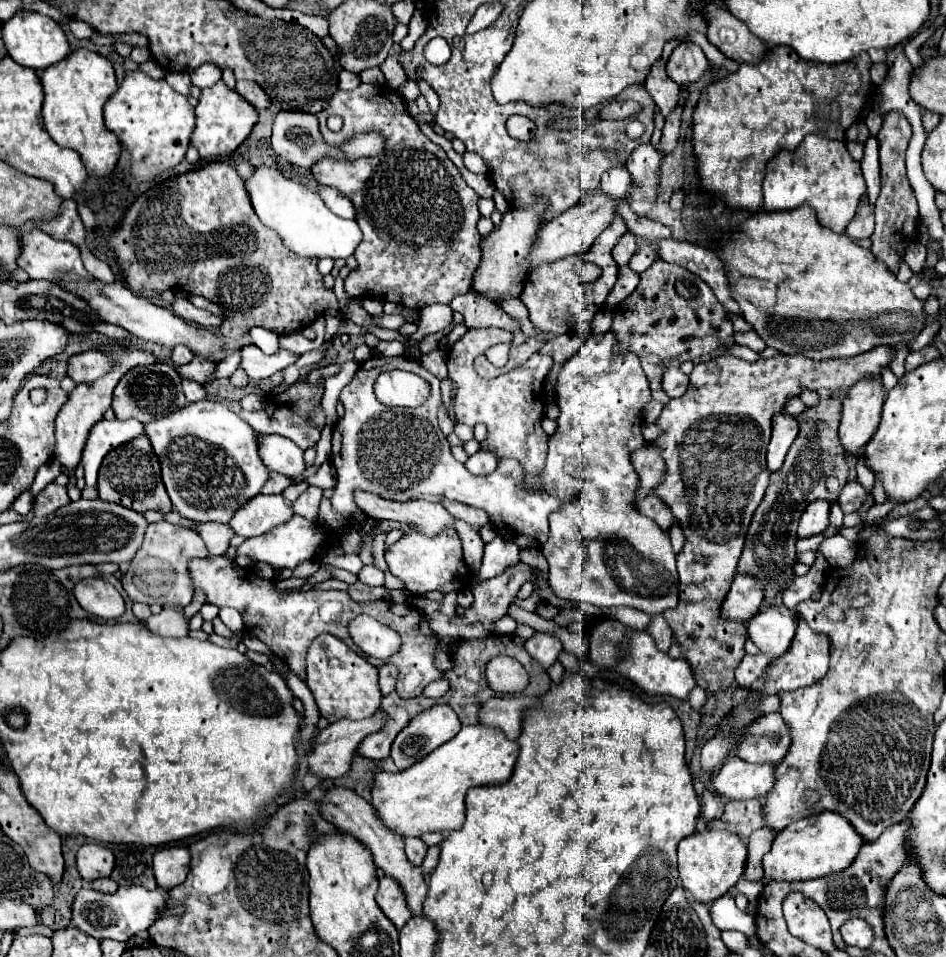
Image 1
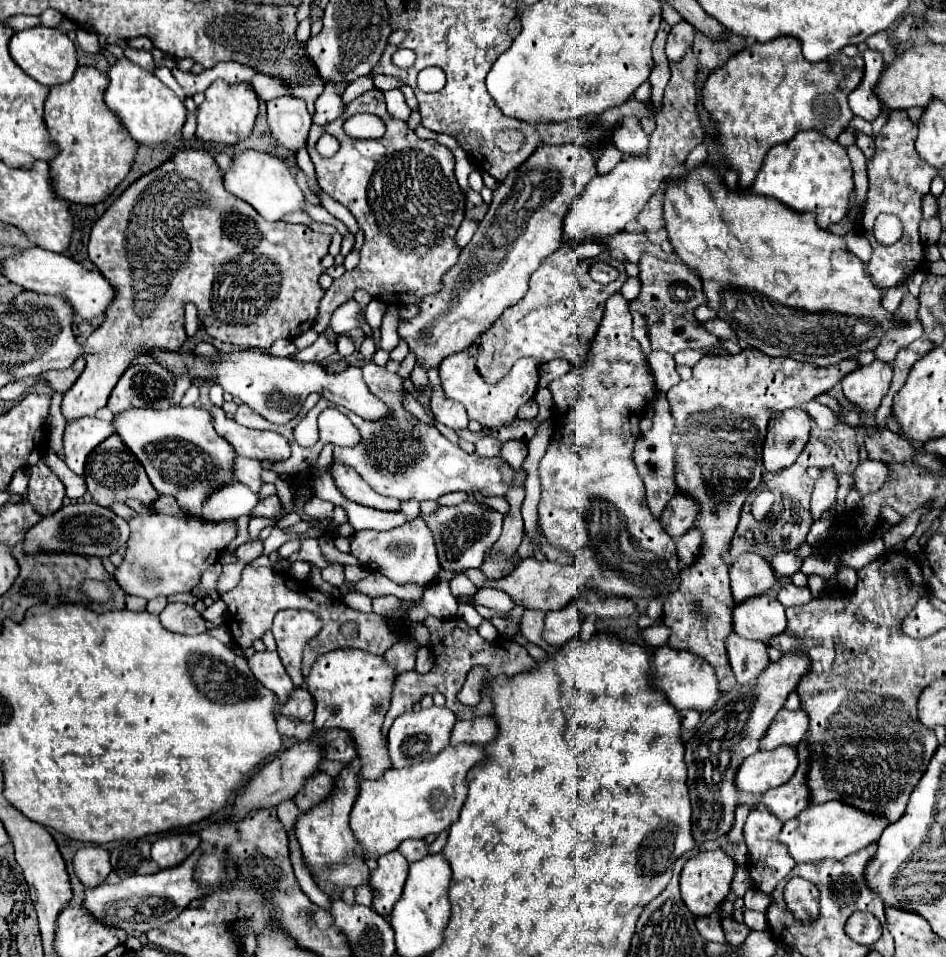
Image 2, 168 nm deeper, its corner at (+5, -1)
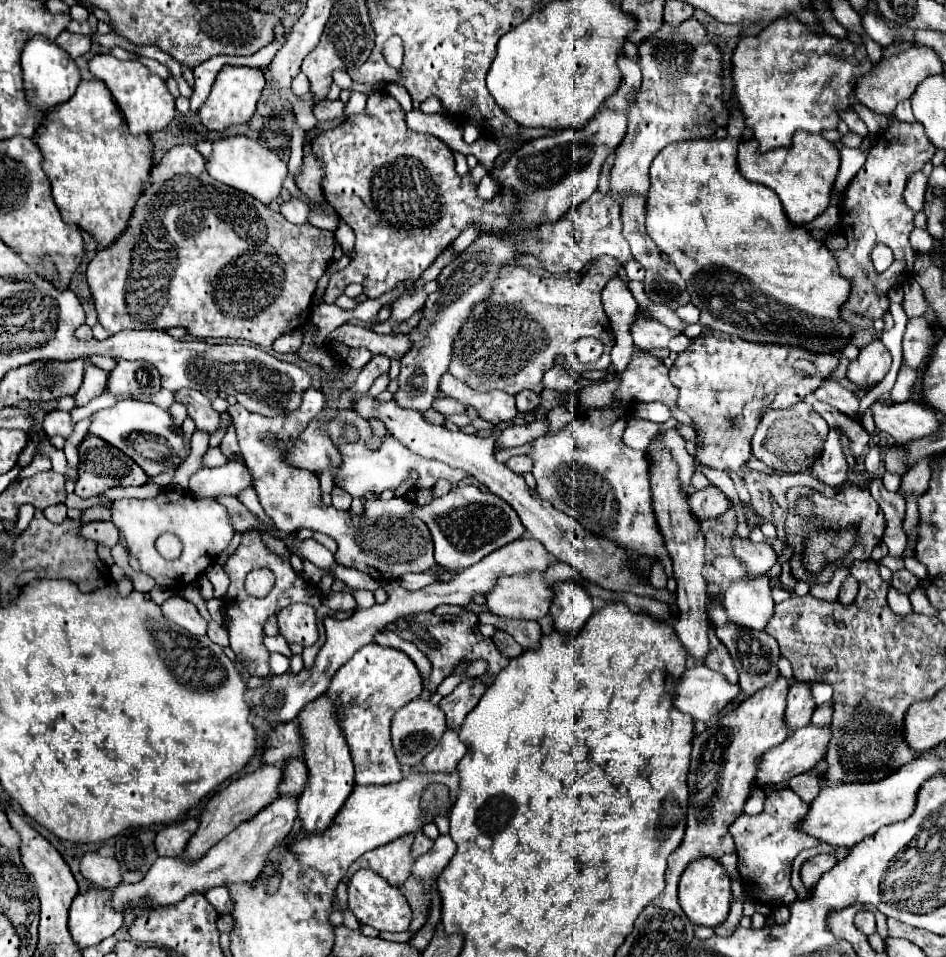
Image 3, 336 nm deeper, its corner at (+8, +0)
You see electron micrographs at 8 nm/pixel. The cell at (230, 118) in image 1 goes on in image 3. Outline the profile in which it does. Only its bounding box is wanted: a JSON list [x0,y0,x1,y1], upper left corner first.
[198,66,264,132]

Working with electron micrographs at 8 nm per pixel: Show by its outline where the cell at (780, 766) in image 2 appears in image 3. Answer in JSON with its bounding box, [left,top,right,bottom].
[754,726,830,786]

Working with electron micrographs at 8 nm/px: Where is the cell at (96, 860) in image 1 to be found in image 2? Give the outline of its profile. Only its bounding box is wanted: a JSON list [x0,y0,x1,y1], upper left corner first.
[73,847,111,887]

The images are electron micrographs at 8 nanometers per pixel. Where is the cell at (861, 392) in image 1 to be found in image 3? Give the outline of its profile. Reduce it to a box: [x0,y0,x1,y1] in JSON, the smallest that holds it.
[846,340,890,388]

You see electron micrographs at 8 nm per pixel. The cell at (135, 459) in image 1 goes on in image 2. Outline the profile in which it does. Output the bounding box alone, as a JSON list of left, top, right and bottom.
[85,435,159,507]

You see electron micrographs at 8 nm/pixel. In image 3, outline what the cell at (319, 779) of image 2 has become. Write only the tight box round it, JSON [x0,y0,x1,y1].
[280,758,308,796]

